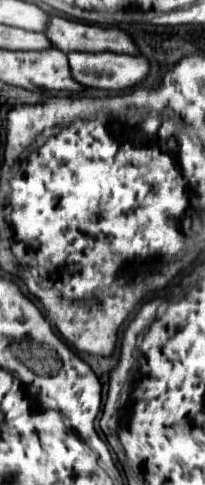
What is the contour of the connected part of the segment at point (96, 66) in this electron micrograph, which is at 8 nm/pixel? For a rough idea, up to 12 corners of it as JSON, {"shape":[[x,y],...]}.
{"shape":[[70,51],[72,79],[124,91],[148,61],[124,53]]}

